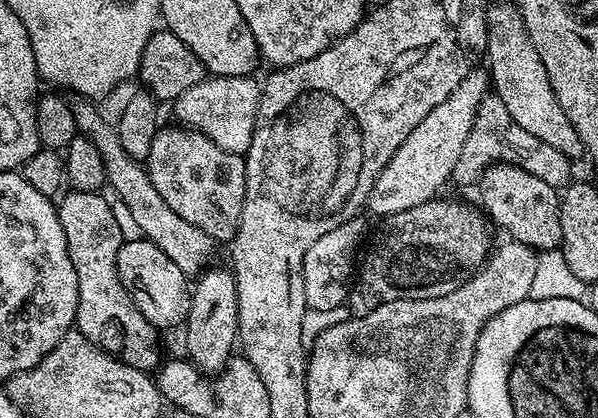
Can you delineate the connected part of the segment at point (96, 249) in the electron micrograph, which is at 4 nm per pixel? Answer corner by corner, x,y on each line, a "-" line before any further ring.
67,191
62,194
57,205
61,227
65,231
69,247
69,259
73,259
73,271
77,271
75,325
79,333
89,339
89,343
98,345
100,349
112,353
114,357
135,369
151,371
161,361
160,334
155,326
149,323
149,319
141,315
141,311
119,282
115,256
125,237
124,234
119,234
119,221
103,195
99,191

